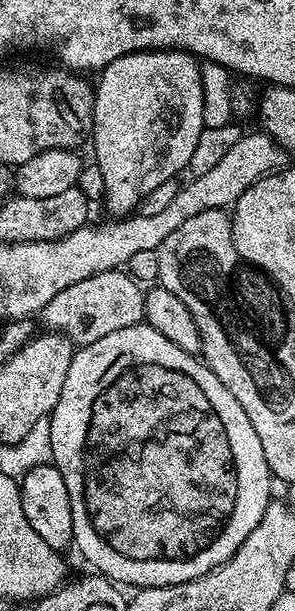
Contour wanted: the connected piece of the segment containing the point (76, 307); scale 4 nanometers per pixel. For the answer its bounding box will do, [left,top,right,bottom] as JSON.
[40,268,144,346]

